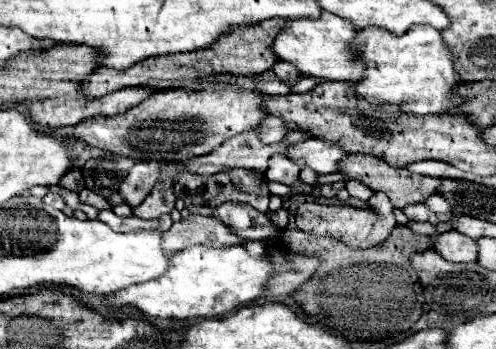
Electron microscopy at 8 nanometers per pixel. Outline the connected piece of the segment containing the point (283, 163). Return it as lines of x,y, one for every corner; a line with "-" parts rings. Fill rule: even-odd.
271,156
269,160
269,168
265,172
267,180
271,182
281,182
281,184
295,184
299,180
299,168
297,164
293,164
287,156

